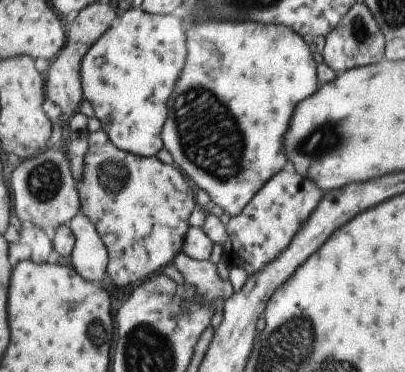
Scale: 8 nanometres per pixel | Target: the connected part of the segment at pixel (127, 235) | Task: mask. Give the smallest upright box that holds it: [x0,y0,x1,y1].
[78,129,197,289]

